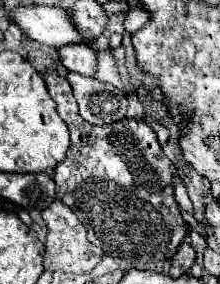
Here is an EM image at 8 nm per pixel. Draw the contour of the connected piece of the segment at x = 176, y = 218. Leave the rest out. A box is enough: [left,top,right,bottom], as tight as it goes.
[44,71,186,263]

